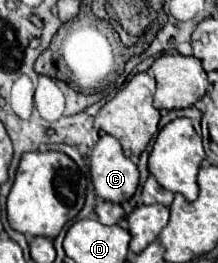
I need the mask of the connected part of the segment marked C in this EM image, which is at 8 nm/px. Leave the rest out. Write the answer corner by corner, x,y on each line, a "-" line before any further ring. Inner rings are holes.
101,134
99,142
93,146
88,165
95,196
121,204
135,194
139,170
123,154
121,144
113,136

